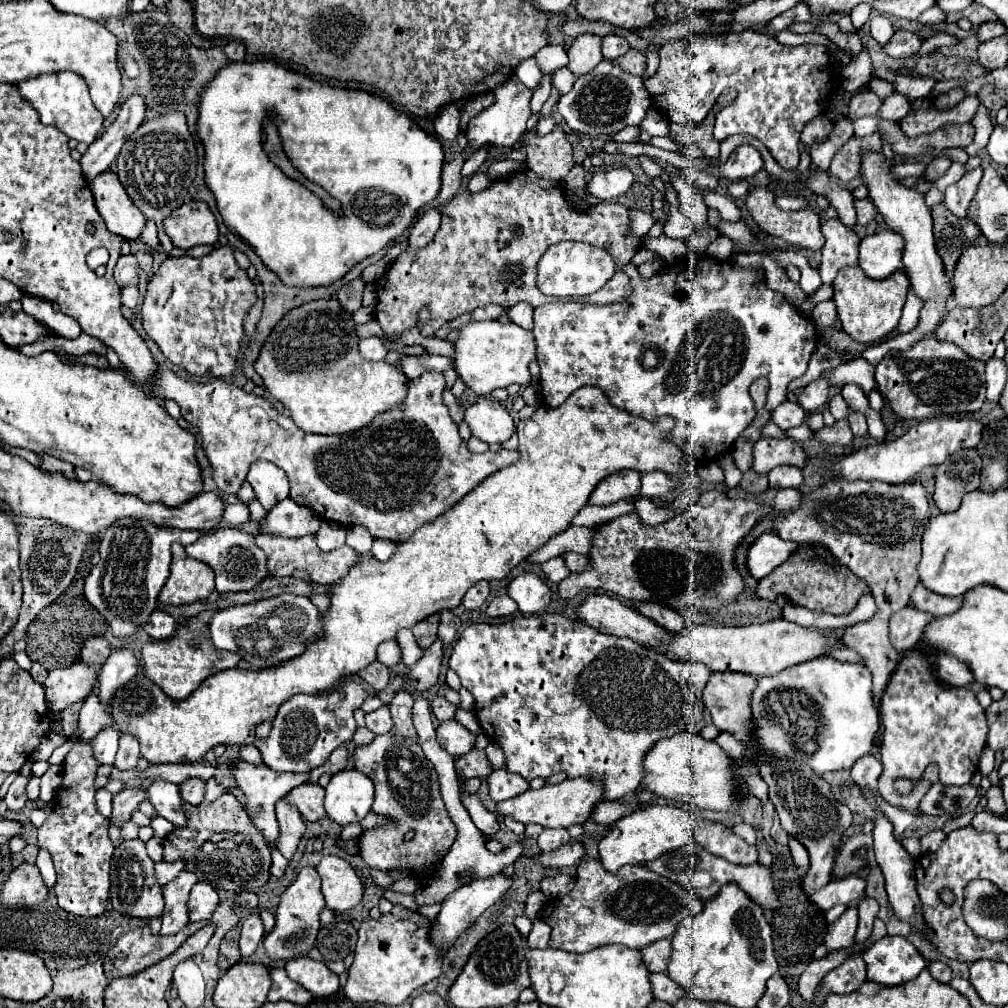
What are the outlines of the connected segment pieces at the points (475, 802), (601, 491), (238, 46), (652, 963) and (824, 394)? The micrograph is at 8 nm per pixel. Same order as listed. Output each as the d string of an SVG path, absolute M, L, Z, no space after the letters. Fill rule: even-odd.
M460 796L460 800L464 800L464 806L470 810L472 814L472 820L476 822L476 826L480 828L482 834L486 834L486 838L494 838L496 832L500 830L498 826L498 820L496 820L496 814L486 810L482 806L482 802L478 800L478 796Z
M622 470L622 472L610 474L590 494L590 504L610 506L620 500L636 500L640 496L640 486L642 486L640 478L642 474L636 470Z
M230 40L224 48L224 54L228 58L228 62L244 62L244 56L246 56L246 50L244 50L244 44L238 42L238 40Z
M658 940L648 946L644 946L642 952L642 962L650 972L666 972L668 964L668 954L670 954L670 942L668 940Z
M818 378L818 380L810 382L798 394L798 404L806 412L816 412L816 410L822 410L824 408L824 404L828 402L828 394L830 394L830 384L824 378Z

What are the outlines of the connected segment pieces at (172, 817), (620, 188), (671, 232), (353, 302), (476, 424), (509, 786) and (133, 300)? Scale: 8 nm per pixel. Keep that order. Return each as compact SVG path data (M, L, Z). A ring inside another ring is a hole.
M154 780L152 786L146 788L148 802L156 808L156 812L170 820L172 824L186 826L186 816L182 812L182 802L180 802L180 788L178 784L164 782L164 780Z
M614 170L608 174L592 174L592 178L586 182L586 188L598 200L612 200L612 198L624 194L632 182L634 182L632 172Z
M672 208L670 210L670 216L664 224L664 234L668 238L680 238L680 240L688 240L692 236L692 222L678 210L678 208Z
M356 278L356 280L344 284L338 290L338 302L346 312L354 314L362 306L362 290L364 290L364 286L366 286L366 282L362 278Z
M478 396L474 404L470 404L464 412L464 422L468 424L472 436L484 442L506 442L514 434L514 418L510 412L488 396Z
M500 768L488 776L488 788L490 788L490 798L494 802L502 802L502 800L520 796L522 792L526 792L530 788L530 784L528 784L528 780L520 778L520 774L512 774L512 772Z
M126 286L122 290L122 304L128 306L130 310L136 308L136 304L138 304L138 288L136 286Z

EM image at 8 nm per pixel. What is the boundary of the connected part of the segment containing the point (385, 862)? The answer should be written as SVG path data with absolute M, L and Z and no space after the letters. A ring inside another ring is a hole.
M400 690L394 694L390 702L390 712L394 726L390 732L376 736L370 744L358 746L354 750L352 762L354 768L364 772L376 786L376 798L372 804L372 812L384 814L394 820L394 824L384 826L382 830L366 830L360 840L360 856L370 868L378 870L392 870L392 868L408 868L412 874L428 870L434 872L432 860L438 854L446 854L452 846L452 838L456 838L456 826L448 818L448 810L442 802L438 790L438 778L432 770L428 758L418 744L418 734L412 726L412 704L414 696L408 690ZM414 830L416 836L412 842L404 842L404 832Z

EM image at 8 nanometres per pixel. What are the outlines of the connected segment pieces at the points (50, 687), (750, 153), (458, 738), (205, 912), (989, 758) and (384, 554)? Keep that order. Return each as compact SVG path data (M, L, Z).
M74 662L70 668L54 668L44 680L44 690L48 698L48 708L60 712L74 702L82 702L98 682L100 666L88 662Z
M738 146L728 156L728 160L722 166L718 166L718 172L720 172L720 176L724 176L730 182L738 182L738 180L754 178L762 168L764 168L764 162L756 148Z
M456 720L440 722L436 728L436 738L438 738L438 744L454 758L472 750L476 740L476 736L468 732L464 726L460 726Z
M194 884L190 890L190 910L192 910L192 922L196 920L210 920L212 912L218 906L218 892L208 884Z
M985 747L981 753L978 770L982 776L988 777L995 766L995 752Z
M374 540L374 546L372 546L372 556L378 558L378 560L388 560L392 554L394 554L396 546L388 540Z

